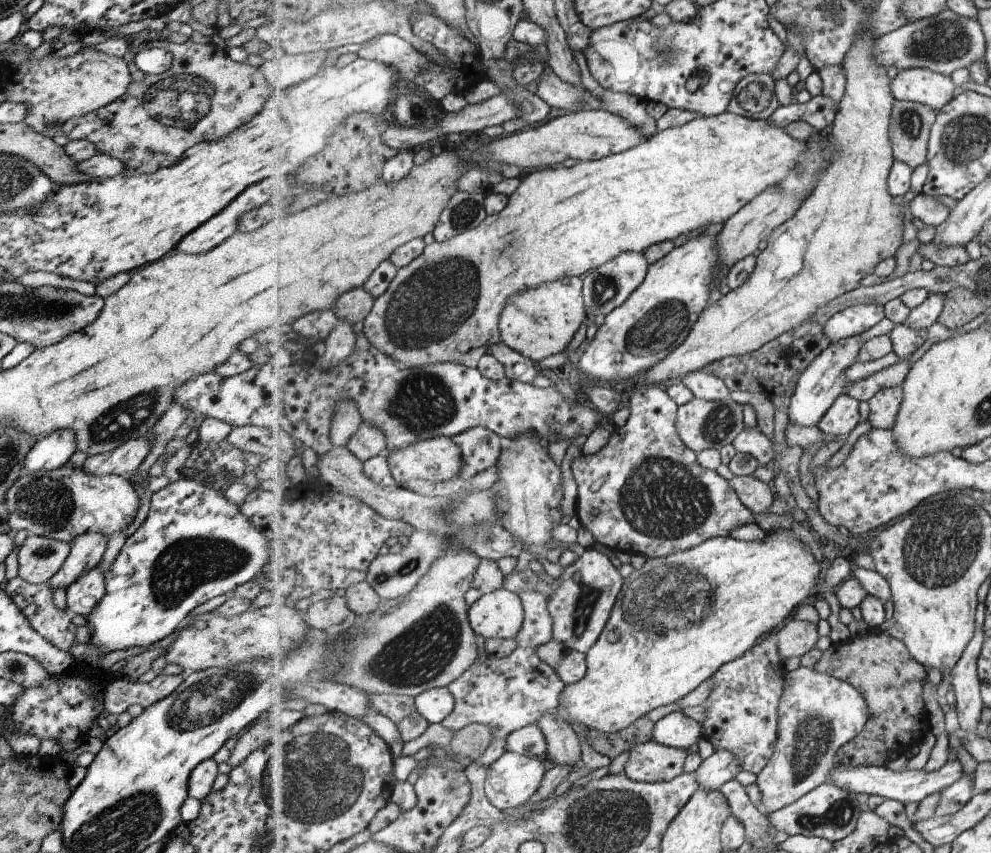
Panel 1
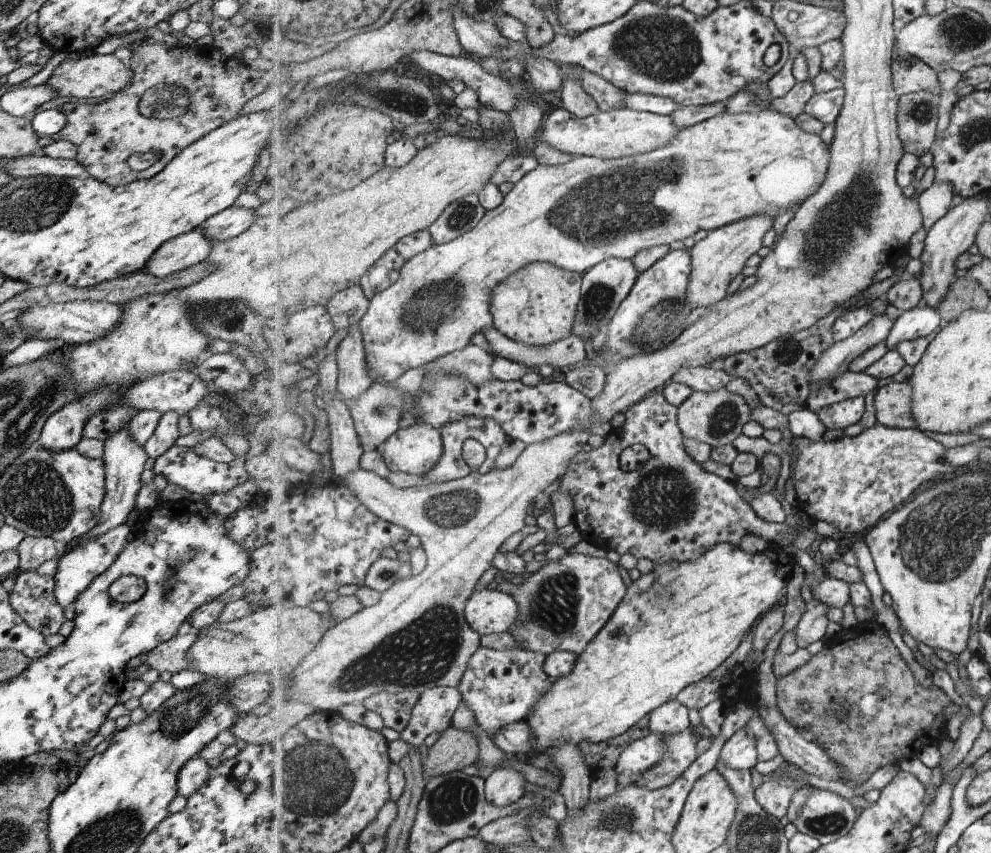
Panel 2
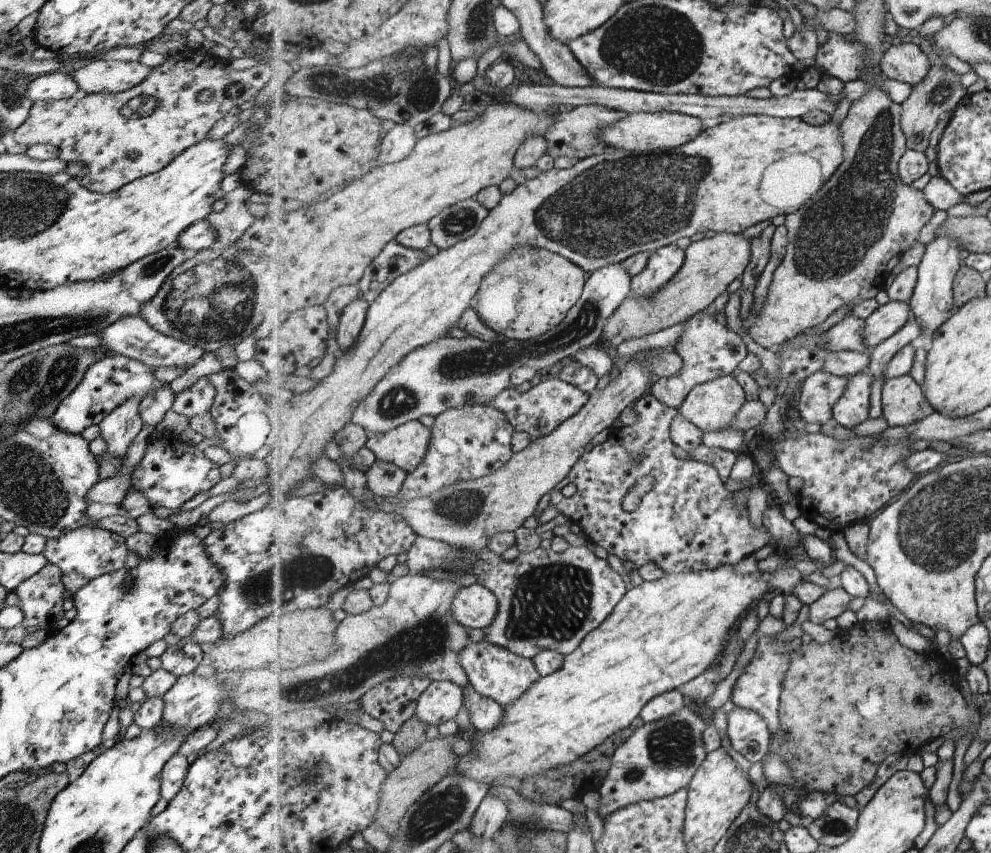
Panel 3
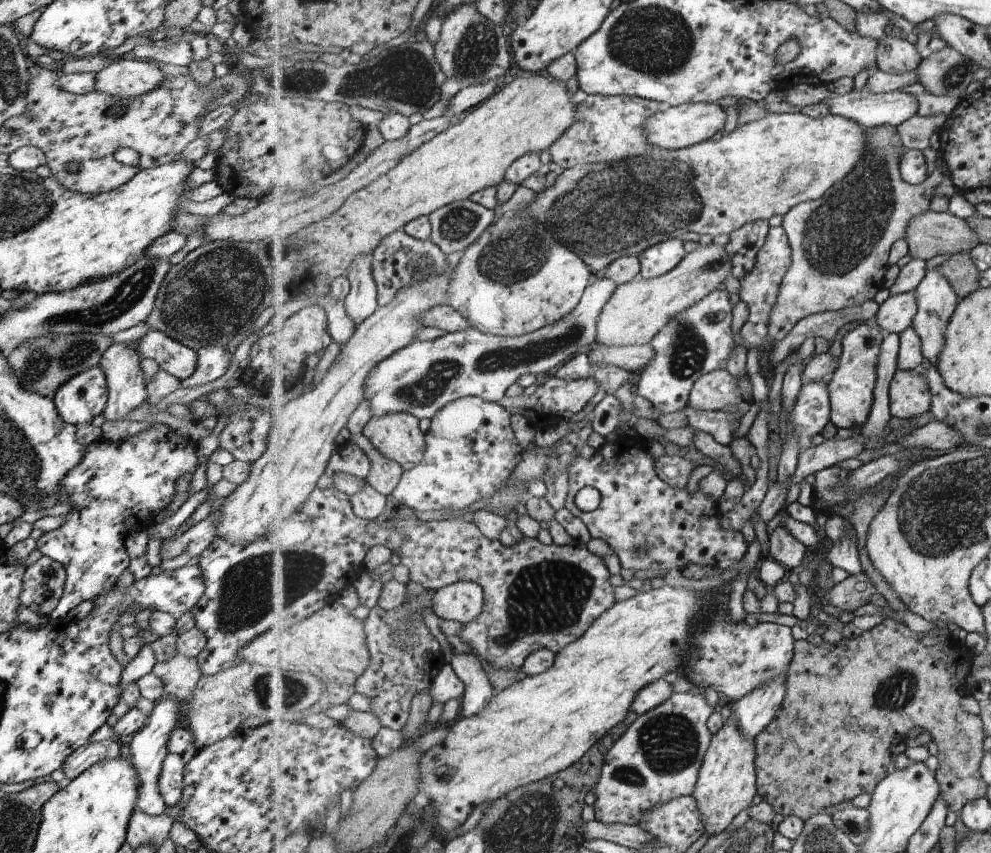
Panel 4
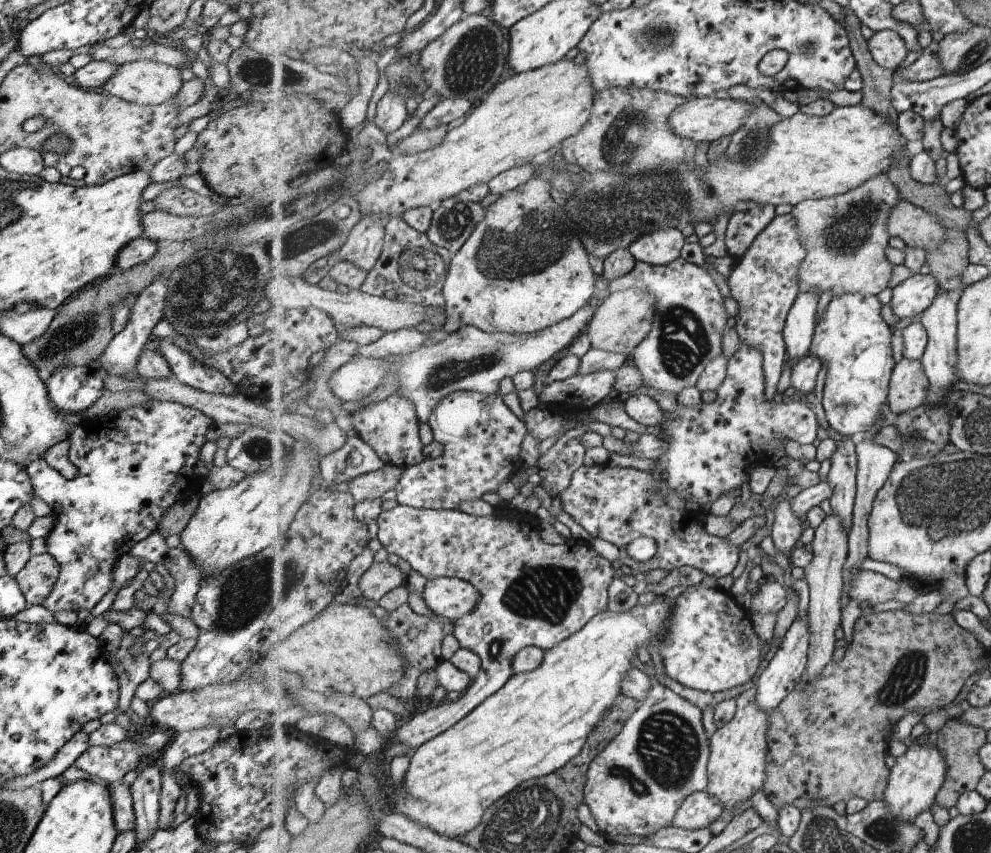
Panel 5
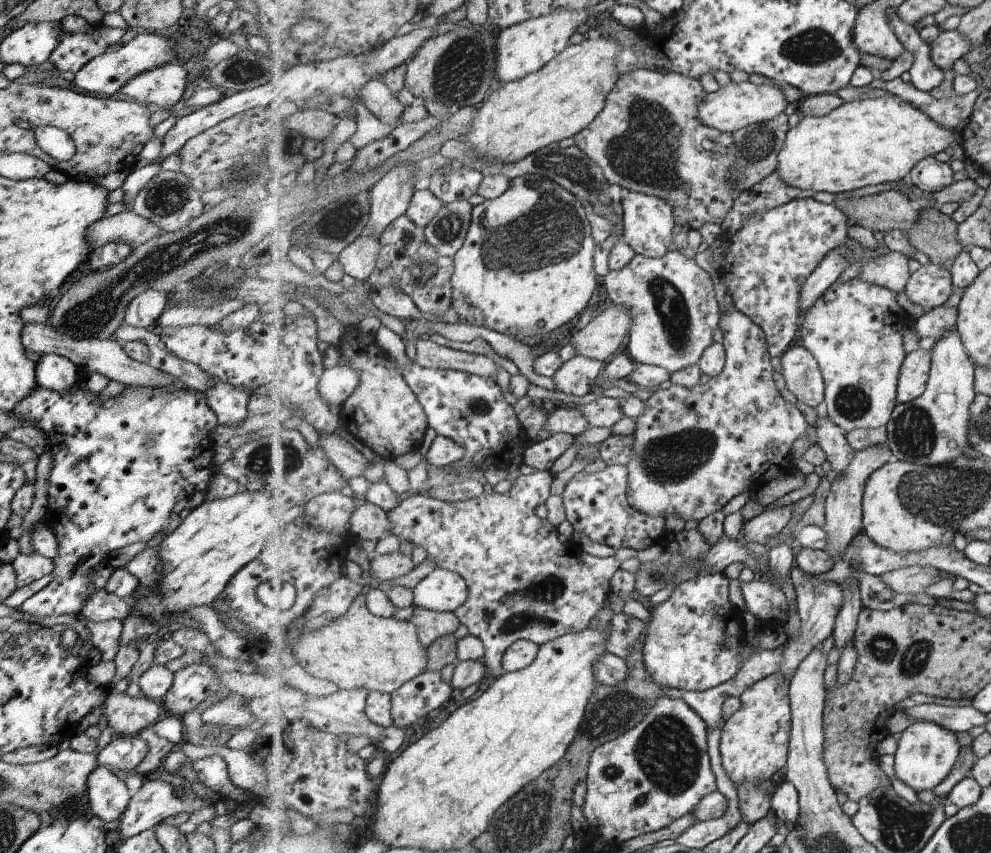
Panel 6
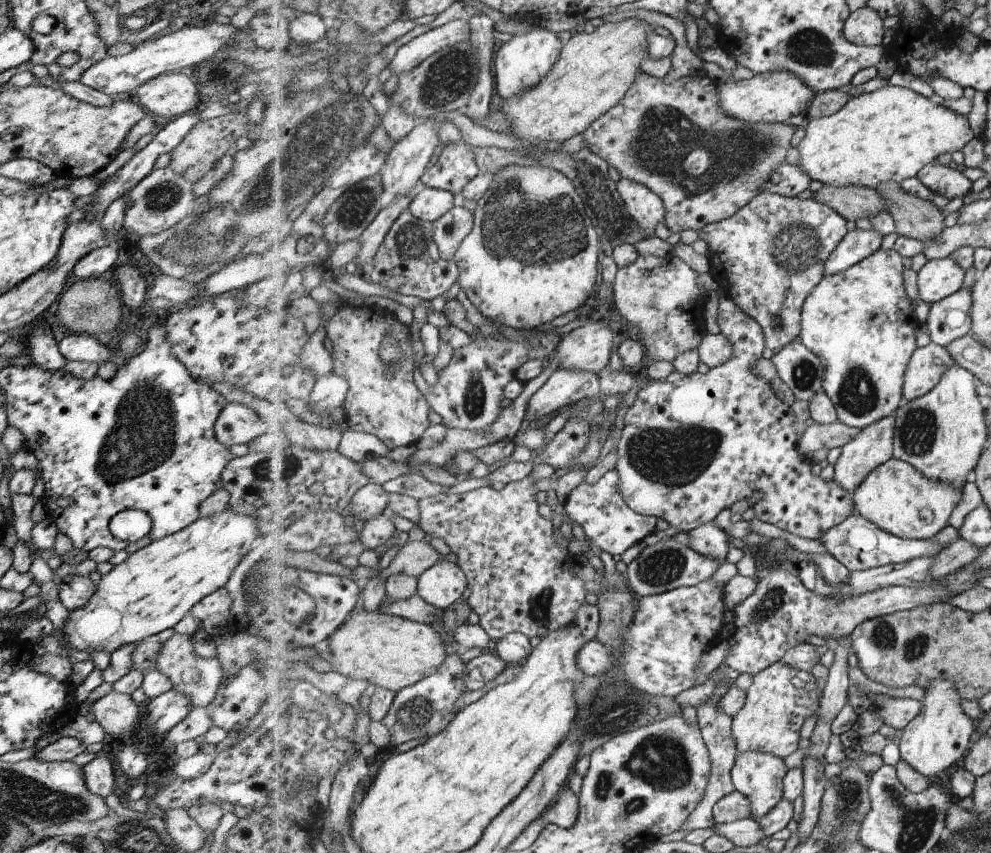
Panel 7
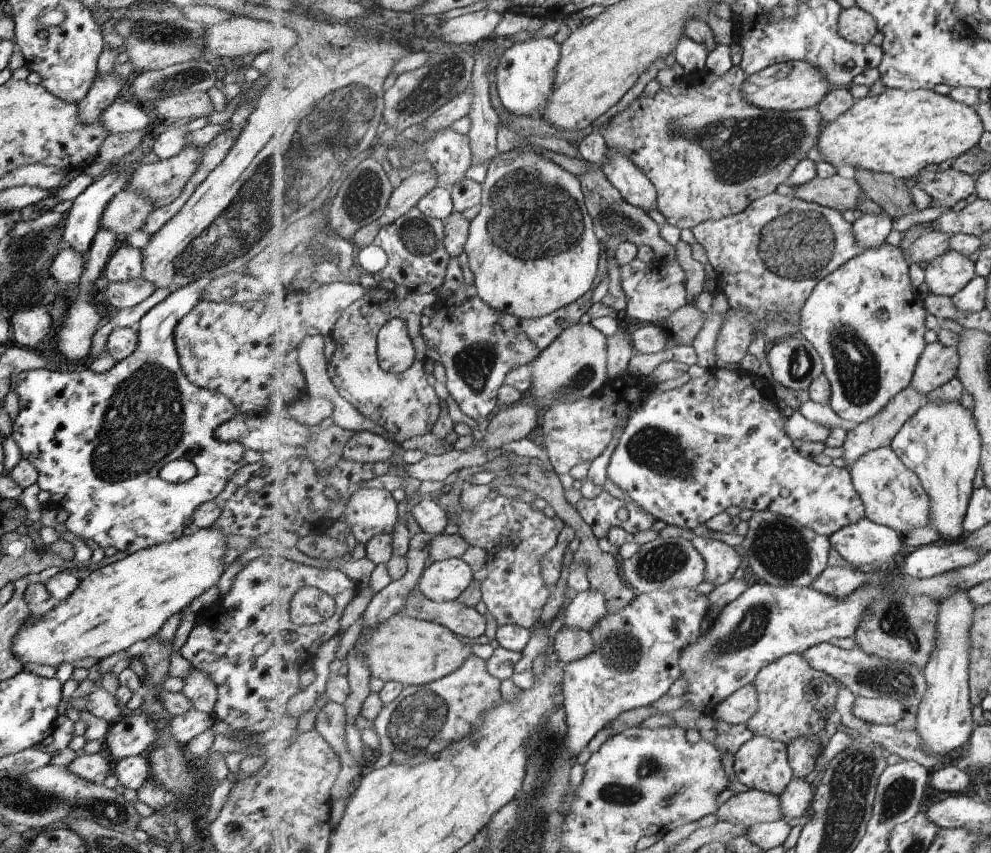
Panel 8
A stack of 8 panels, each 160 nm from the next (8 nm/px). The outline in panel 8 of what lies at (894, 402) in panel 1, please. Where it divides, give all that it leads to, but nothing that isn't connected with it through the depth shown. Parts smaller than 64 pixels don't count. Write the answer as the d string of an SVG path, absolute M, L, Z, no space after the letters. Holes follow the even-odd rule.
M941 342L928 344L913 374L911 388L927 398L931 392L958 377L960 355Z

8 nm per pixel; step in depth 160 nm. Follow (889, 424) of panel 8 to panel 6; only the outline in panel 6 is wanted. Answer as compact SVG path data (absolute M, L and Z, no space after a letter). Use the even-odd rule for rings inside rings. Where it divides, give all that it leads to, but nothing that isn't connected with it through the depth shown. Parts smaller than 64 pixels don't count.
M888 444L873 445L861 450L856 450L851 464L842 472L842 475L831 483L831 489L825 500L825 530L830 534L830 548L827 552L834 561L841 560L844 546L861 529L861 516L863 516L862 500L866 482L869 477L890 460L894 459L892 450Z

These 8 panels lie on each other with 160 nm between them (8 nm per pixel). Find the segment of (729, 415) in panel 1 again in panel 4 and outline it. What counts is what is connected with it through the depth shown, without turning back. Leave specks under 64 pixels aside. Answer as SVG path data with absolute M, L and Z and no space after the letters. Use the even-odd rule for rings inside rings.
M726 369L715 370L697 382L693 386L689 398L689 406L705 412L721 411L729 405L740 408L744 405L747 395L741 394L739 380L731 375Z

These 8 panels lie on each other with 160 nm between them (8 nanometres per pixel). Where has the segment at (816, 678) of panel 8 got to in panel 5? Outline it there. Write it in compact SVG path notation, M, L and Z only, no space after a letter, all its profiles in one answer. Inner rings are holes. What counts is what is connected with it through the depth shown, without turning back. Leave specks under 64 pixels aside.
M756 687L743 692L735 700L738 706L735 718L727 726L717 729L712 737L712 757L708 765L709 785L706 792L717 798L725 810L751 798L755 792L762 790L767 780L767 730L771 715L757 706Z

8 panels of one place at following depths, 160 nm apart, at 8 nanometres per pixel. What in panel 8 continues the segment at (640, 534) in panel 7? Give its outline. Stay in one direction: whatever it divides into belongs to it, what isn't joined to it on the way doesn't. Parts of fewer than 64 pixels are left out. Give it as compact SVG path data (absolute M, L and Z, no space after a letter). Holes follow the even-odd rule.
M604 491L596 498L580 499L576 504L577 512L599 538L607 538L609 530L614 526L623 528L629 538L637 532L649 530L656 519L650 514L641 512L634 502L615 498L613 494Z

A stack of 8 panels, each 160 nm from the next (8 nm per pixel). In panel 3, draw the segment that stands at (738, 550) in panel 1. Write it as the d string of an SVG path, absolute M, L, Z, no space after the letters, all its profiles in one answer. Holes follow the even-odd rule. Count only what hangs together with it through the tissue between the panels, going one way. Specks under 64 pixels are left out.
M721 564L719 568L714 570L667 572L659 580L653 580L652 582L643 581L641 585L633 587L625 594L625 597L619 602L615 610L613 610L613 614L598 629L589 632L588 637L581 642L581 645L575 652L565 655L565 662L561 666L561 670L557 670L557 672L549 676L541 677L539 682L533 684L533 688L529 688L521 698L517 698L517 702L513 702L511 706L506 706L504 708L505 718L503 718L503 722L493 732L476 732L476 737L473 741L470 741L473 752L467 754L467 756L459 757L459 764L457 764L455 774L467 774L473 780L478 780L490 786L491 782L499 780L501 776L514 776L524 780L529 778L529 776L544 774L547 770L557 768L557 766L570 765L579 758L586 756L591 750L597 749L615 734L623 732L623 730L632 726L633 722L639 718L643 707L655 700L657 696L661 696L665 692L671 692L671 690L677 690L709 670L713 662L718 660L723 654L733 632L739 630L741 621L747 616L747 612L754 610L759 601L764 600L763 596L771 588L769 587L768 579L769 575L765 572L757 571L751 574L738 574L734 570L734 565Z

